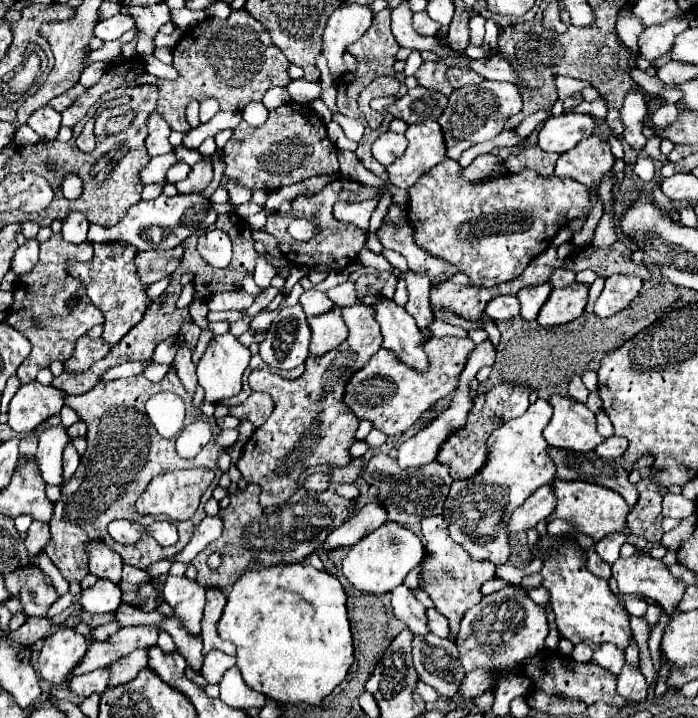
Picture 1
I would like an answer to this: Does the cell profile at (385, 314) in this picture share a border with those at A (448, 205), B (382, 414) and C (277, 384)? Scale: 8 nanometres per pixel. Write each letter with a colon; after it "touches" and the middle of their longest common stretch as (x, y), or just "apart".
A: apart
B: touches (408, 364)
C: touches (379, 326)

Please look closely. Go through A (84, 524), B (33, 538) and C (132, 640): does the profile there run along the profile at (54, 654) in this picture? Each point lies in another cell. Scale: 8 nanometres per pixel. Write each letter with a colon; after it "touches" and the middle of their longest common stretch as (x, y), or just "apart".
A: apart
B: apart
C: touches (80, 660)

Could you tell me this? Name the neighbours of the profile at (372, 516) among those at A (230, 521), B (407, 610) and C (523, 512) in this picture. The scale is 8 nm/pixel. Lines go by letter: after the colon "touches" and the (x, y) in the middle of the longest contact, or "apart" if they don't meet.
A: touches (335, 528)
B: apart
C: apart

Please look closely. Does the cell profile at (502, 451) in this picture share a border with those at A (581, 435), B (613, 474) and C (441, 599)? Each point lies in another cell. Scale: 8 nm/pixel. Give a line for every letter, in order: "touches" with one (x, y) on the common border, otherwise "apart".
A: touches (548, 423)
B: touches (553, 461)
C: touches (462, 546)

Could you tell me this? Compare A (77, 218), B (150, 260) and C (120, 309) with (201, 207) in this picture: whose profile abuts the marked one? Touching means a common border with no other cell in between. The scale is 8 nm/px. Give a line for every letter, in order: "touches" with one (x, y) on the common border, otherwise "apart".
A: touches (87, 231)
B: touches (160, 248)
C: touches (118, 240)

